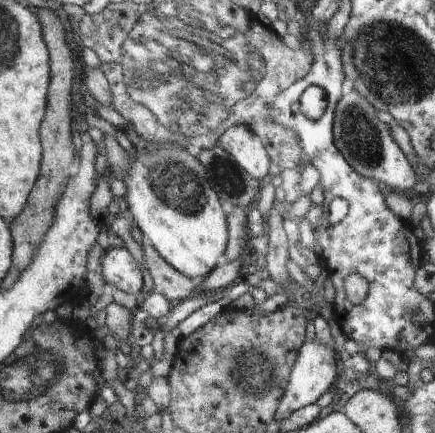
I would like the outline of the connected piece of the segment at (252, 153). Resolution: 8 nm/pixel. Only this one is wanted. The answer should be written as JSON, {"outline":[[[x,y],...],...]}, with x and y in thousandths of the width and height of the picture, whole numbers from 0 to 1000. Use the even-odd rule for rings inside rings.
{"outline":[[[538,289],[503,316],[501,333],[584,413],[611,418],[621,363],[593,314],[566,289]]]}

